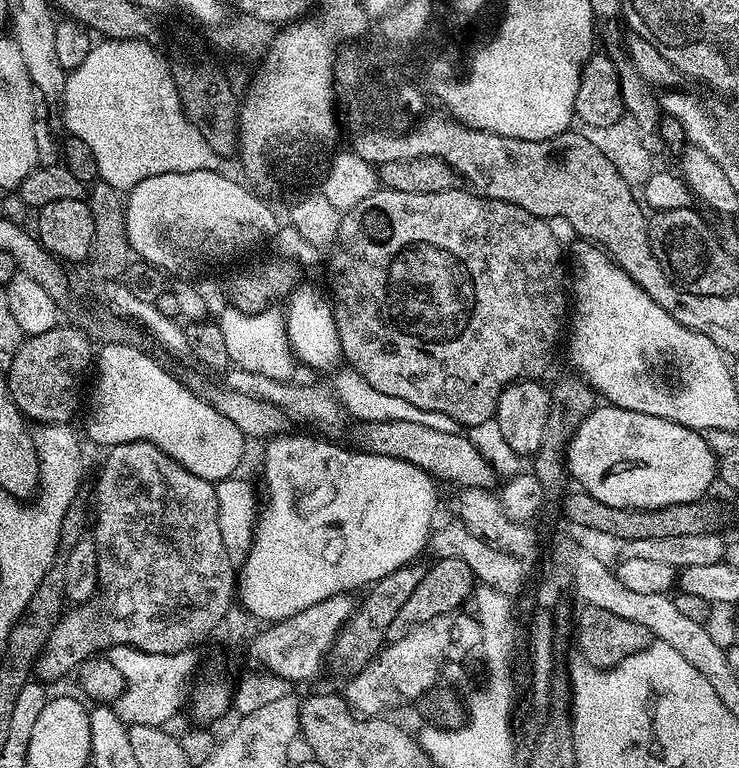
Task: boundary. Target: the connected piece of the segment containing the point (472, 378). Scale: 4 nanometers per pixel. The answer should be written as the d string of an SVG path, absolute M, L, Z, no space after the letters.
M457 186L447 188L445 192L419 192L418 194L406 194L402 190L394 190L393 188L381 187L374 194L370 194L370 198L362 198L362 202L358 202L358 206L354 206L348 212L343 213L340 217L340 229L336 235L336 243L331 249L332 257L328 260L328 288L330 293L330 307L332 316L336 320L336 333L340 339L338 345L339 351L344 351L347 367L353 372L362 374L362 378L366 378L366 382L370 382L370 386L374 386L374 390L382 390L382 394L390 394L394 398L402 398L405 402L410 402L410 406L418 406L422 410L430 410L431 412L441 412L449 421L457 420L460 424L465 424L465 429L472 429L479 423L493 419L496 415L496 403L502 394L502 390L506 386L516 383L517 380L540 380L543 372L547 370L548 363L552 360L552 351L556 348L556 339L560 336L560 327L565 327L566 317L570 312L570 296L566 291L566 264L560 261L560 252L562 245L554 238L548 221L542 216L535 216L526 210L522 210L513 204L507 204L501 200L487 200L484 196L478 196L471 190L465 190L463 187Z

